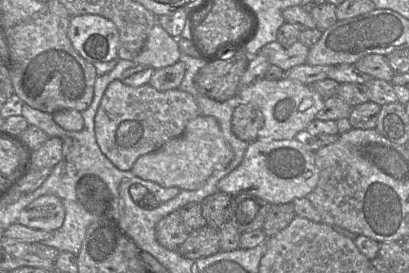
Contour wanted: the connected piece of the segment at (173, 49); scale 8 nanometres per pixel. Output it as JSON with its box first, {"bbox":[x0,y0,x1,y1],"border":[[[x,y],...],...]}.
{"bbox":[135,23,180,69],"border":[[[157,23],[150,30],[147,40],[135,60],[137,64],[160,69],[178,62],[180,54],[177,38],[169,35]]]}

